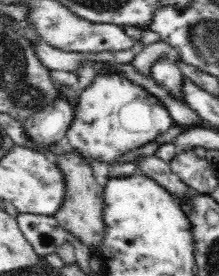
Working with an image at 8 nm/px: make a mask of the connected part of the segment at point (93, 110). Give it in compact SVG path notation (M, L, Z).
M120 74L97 75L90 85L82 90L78 105L74 110L73 121L66 133L72 149L80 152L88 162L94 161L94 159L106 162L110 169L116 164L122 163L116 161L117 157L128 153L134 147L142 147L146 143L155 141L156 137L166 133L167 129L176 124L164 102L148 92L144 86L138 85Z

